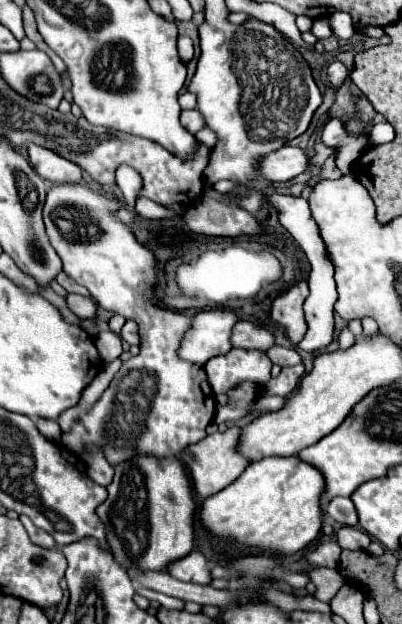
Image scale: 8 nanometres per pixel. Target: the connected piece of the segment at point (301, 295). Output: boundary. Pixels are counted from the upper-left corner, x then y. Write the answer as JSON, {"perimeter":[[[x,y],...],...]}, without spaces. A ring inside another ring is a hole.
{"perimeter":[[[300,281],[296,285],[292,285],[286,293],[278,295],[272,303],[272,311],[270,317],[284,327],[286,337],[296,345],[304,333],[306,333],[306,319],[304,319],[304,311],[302,305],[308,297],[308,285],[306,281]]]}

